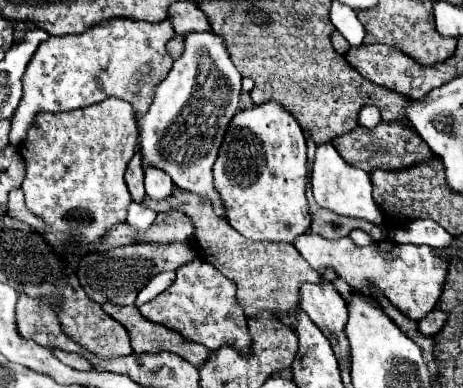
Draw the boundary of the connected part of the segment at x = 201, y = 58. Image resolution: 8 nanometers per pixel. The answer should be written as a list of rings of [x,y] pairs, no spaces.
[[[190,32],[186,34],[186,50],[168,72],[168,76],[154,88],[152,104],[144,114],[138,114],[138,132],[140,132],[140,154],[146,166],[166,172],[180,190],[208,194],[214,210],[224,218],[220,196],[212,186],[212,164],[218,156],[220,144],[224,140],[226,128],[234,114],[238,112],[238,98],[242,88],[242,74],[232,64],[224,42],[214,32]]]

